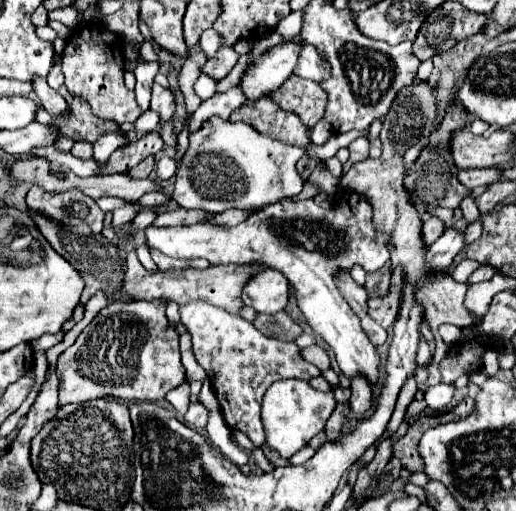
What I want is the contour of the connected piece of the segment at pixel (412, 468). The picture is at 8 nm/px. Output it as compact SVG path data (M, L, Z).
M410 423L408 431L404 437L400 437L394 445L392 445L392 455L400 459L400 463L410 471L410 473L416 473L416 471L422 471L424 469L424 463L418 455L418 441L422 437L422 431L426 429L418 429L418 425Z

